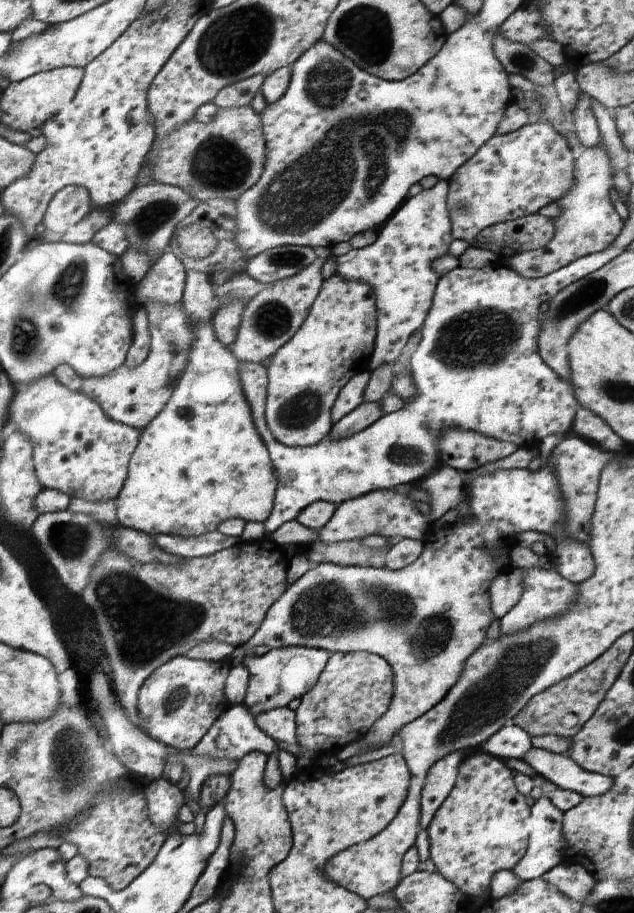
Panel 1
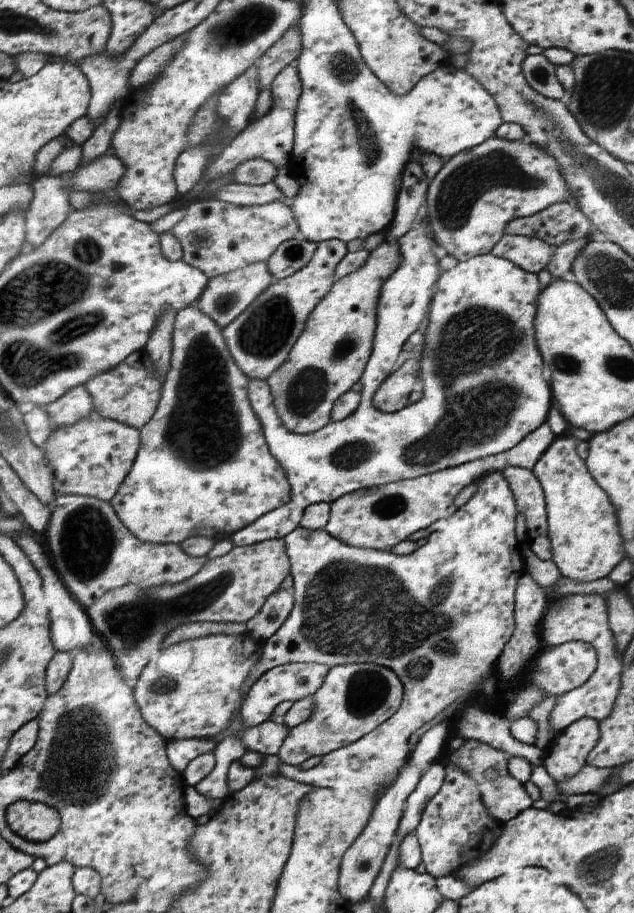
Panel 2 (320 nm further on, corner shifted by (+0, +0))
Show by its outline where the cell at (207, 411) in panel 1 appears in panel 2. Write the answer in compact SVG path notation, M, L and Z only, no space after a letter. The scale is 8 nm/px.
M191 304L191 306L183 308L182 311L176 312L171 336L171 368L163 378L164 396L160 396L160 408L156 407L155 414L150 422L139 430L141 441L136 458L129 473L118 488L118 492L110 500L110 504L119 515L119 519L141 541L180 545L183 540L195 536L206 537L214 542L220 541L230 538L232 532L242 531L244 527L250 526L252 522L258 520L266 512L286 504L291 499L291 486L286 478L286 472L280 467L279 461L272 456L262 432L262 425L256 413L252 410L247 391L248 381L249 377L239 368L239 365L235 363L235 359L231 356L222 329L211 317L206 316L196 304Z

